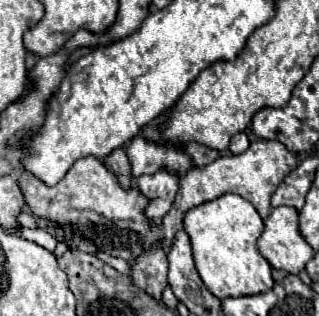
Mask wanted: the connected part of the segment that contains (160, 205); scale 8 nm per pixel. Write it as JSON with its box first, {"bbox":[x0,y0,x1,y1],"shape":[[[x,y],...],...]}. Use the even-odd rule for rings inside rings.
{"bbox":[136,169,178,223],"shape":[[[160,169],[154,175],[138,177],[136,185],[142,191],[142,195],[152,199],[152,203],[146,209],[146,217],[152,223],[160,223],[162,215],[168,213],[176,193],[178,193],[178,175],[174,171]]]}

